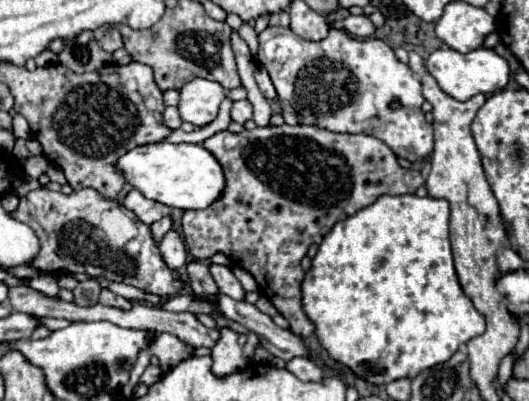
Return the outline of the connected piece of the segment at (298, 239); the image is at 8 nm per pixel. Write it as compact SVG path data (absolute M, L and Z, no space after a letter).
M263 126L243 130L237 134L237 144L231 148L227 142L231 132L223 130L203 142L203 148L217 156L221 168L225 168L225 196L215 200L205 210L185 210L181 226L189 252L197 260L209 260L215 252L225 252L233 264L253 274L259 288L273 302L273 306L285 316L289 328L297 336L313 336L315 328L301 308L301 282L303 268L301 258L311 244L319 244L335 222L345 220L357 210L373 204L379 196L415 194L425 182L417 170L405 170L397 164L397 156L391 148L367 134L335 134L317 126Z

